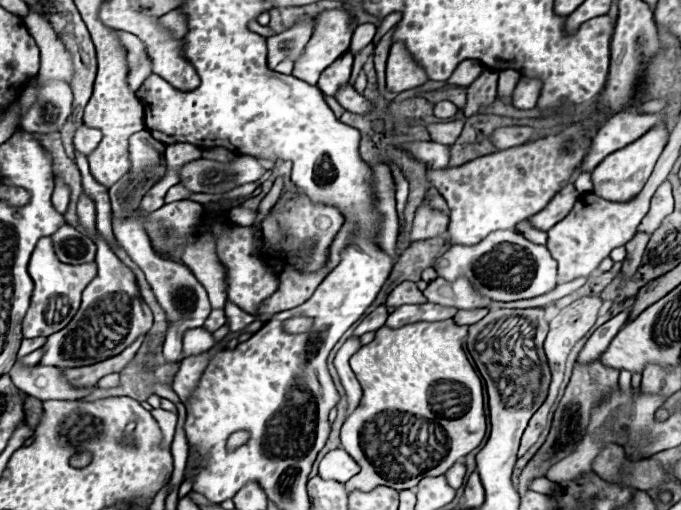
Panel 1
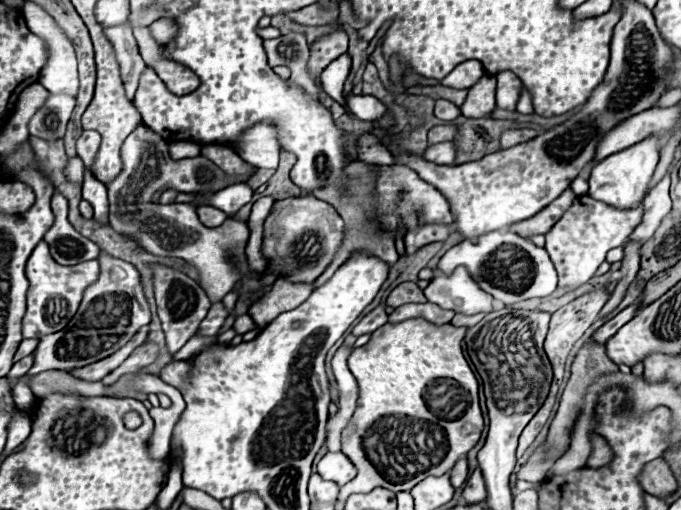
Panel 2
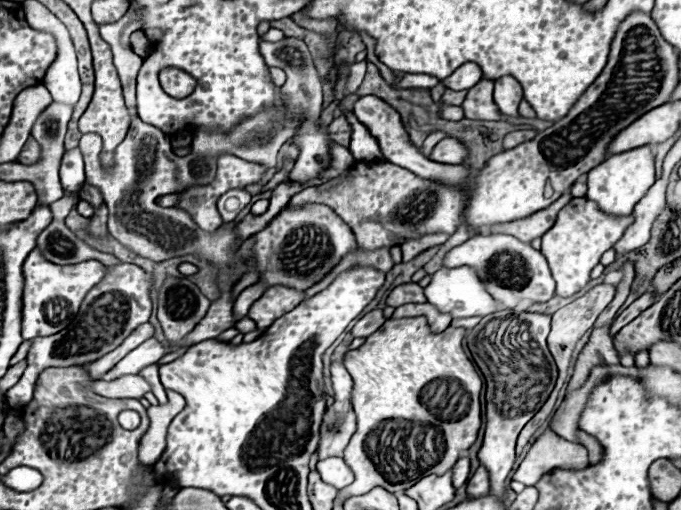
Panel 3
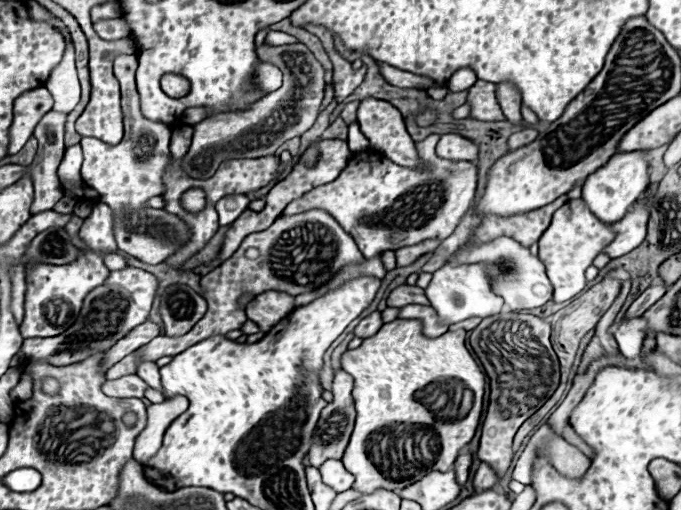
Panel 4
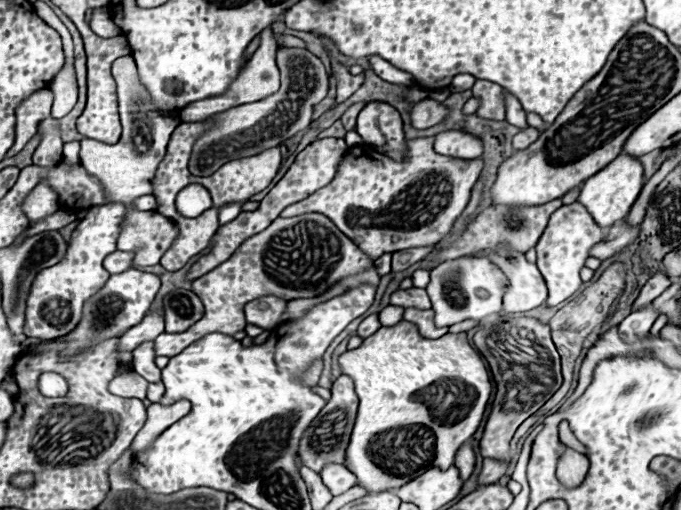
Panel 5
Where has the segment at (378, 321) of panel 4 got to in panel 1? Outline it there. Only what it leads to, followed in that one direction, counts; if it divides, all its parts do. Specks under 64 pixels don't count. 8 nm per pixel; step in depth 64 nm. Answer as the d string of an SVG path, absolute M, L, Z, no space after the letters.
M378 306L374 312L370 312L354 330L354 336L362 336L366 332L374 332L378 328L382 328L386 324L386 318L388 318L388 312L386 312L386 306Z

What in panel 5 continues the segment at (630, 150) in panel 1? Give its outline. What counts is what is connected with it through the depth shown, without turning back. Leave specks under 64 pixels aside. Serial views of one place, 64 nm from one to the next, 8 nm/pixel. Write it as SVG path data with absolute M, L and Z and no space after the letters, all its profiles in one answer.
M620 154L614 162L610 162L610 166L602 168L598 174L594 174L594 178L588 178L582 184L582 190L576 202L580 202L590 212L590 216L598 226L610 228L628 216L634 200L642 190L642 174L644 174L642 164L634 156Z

